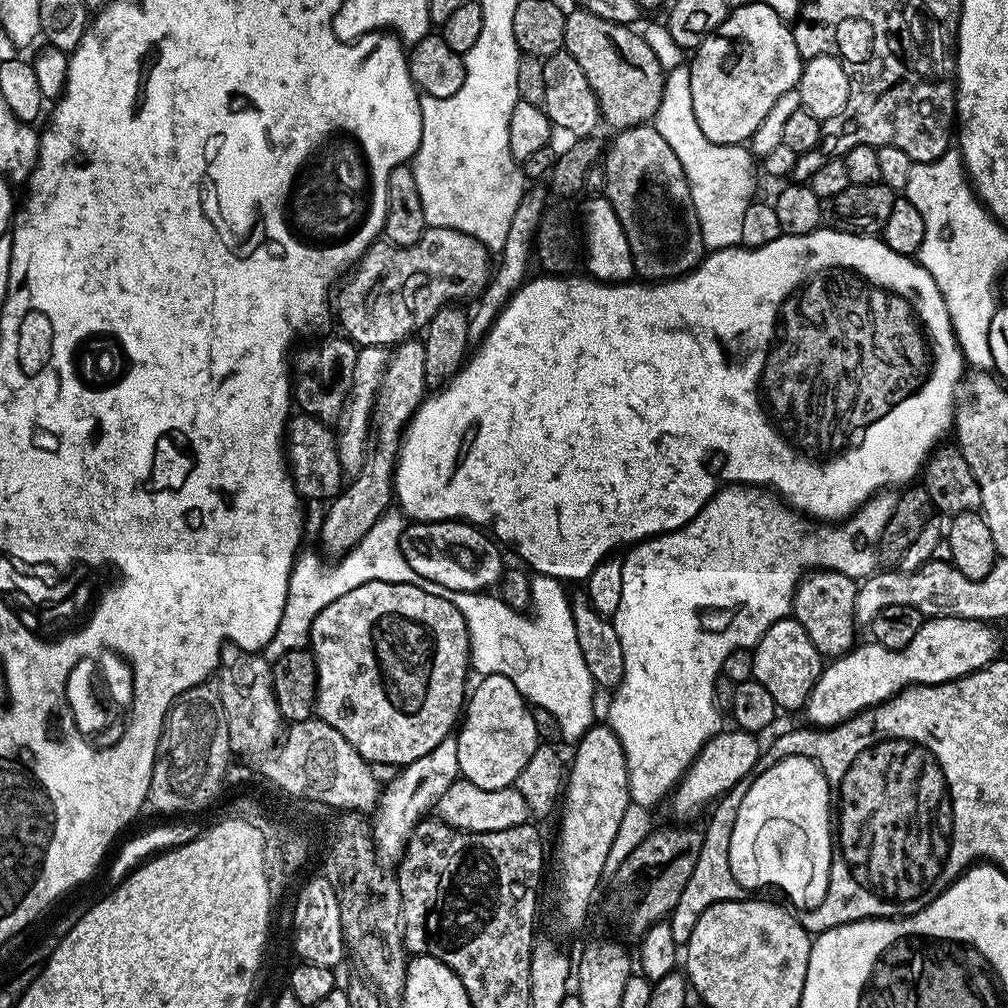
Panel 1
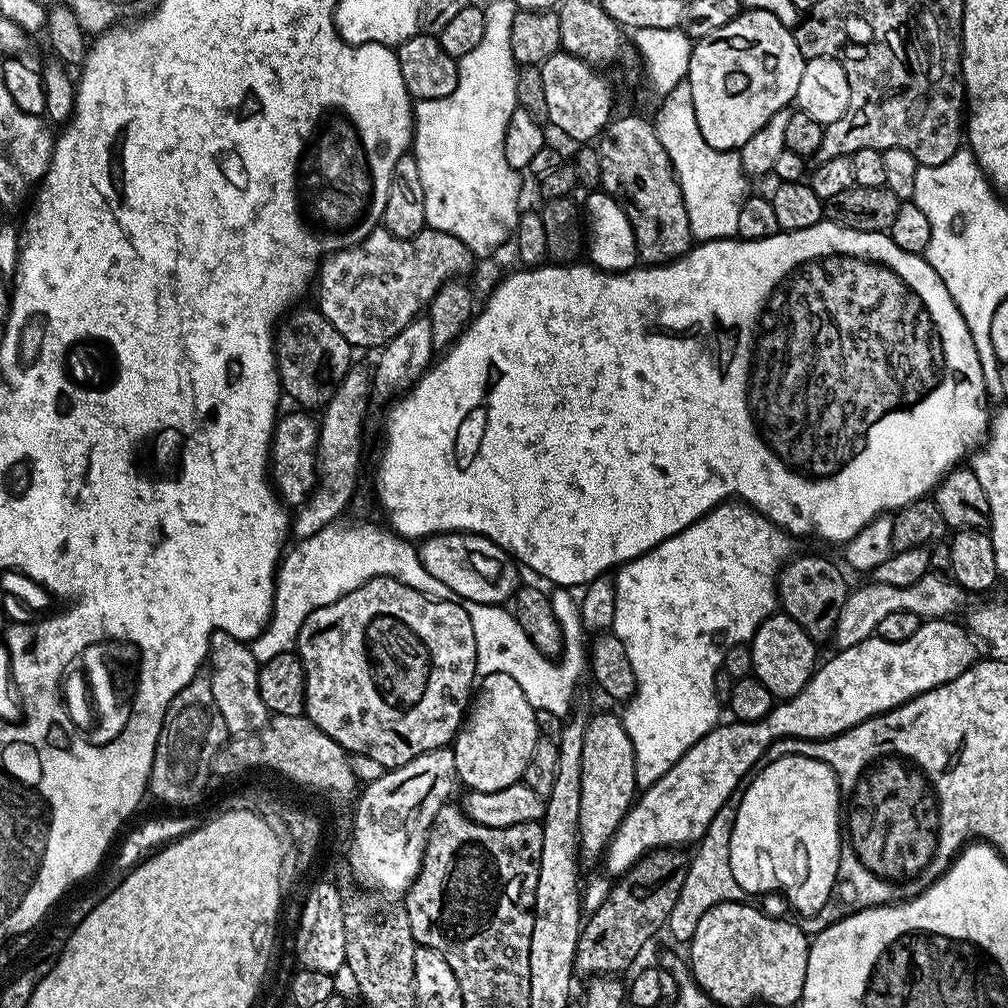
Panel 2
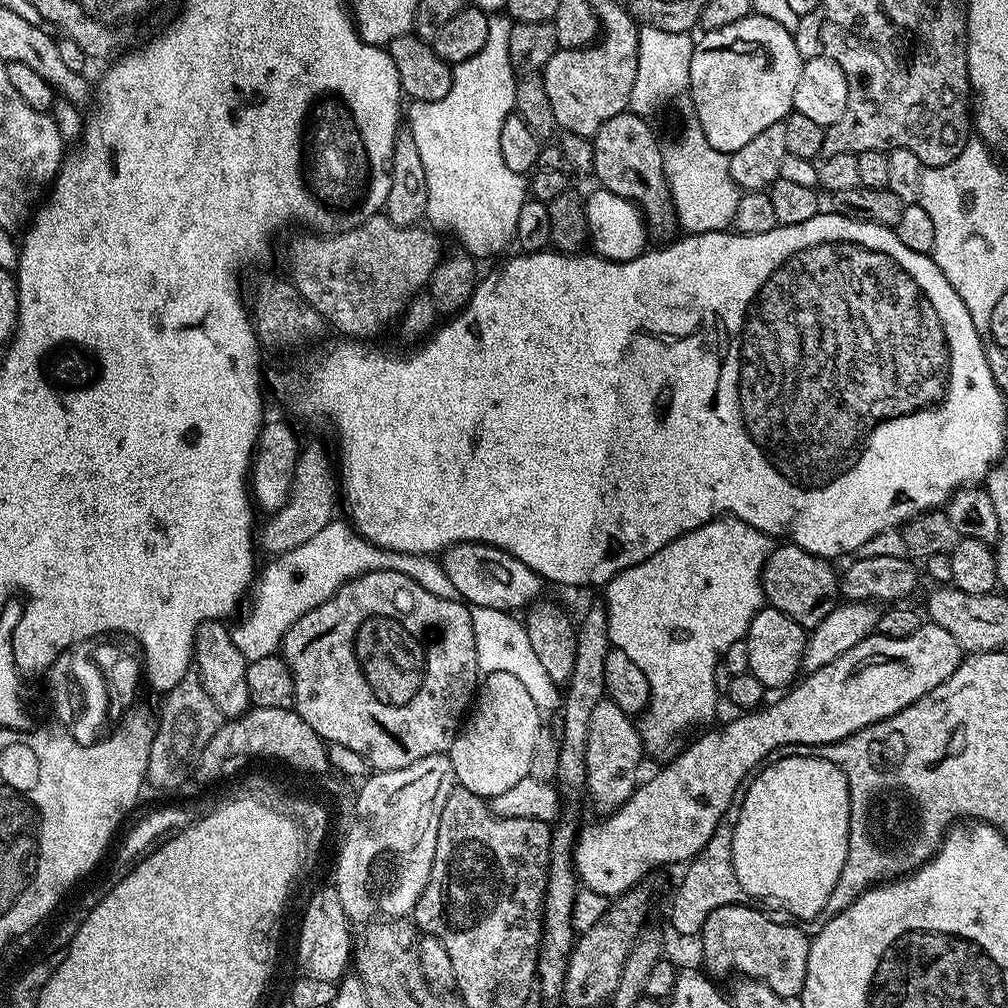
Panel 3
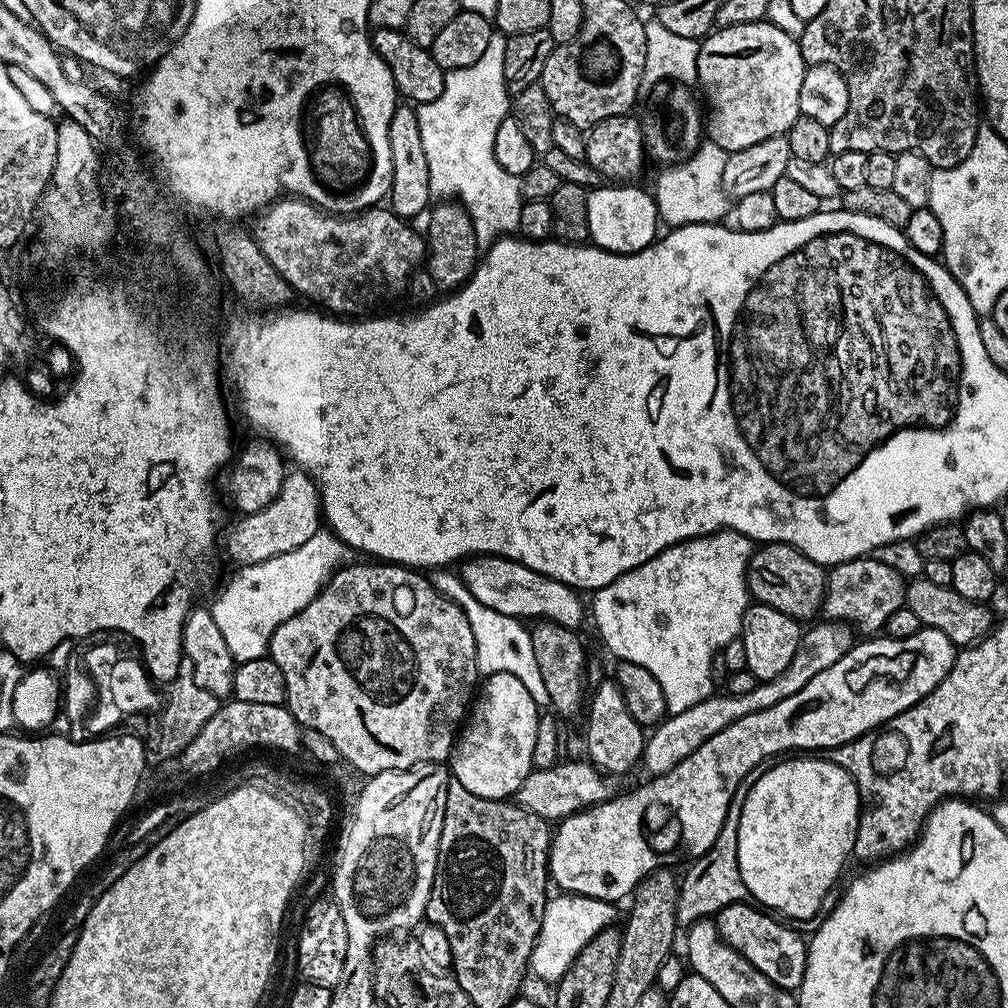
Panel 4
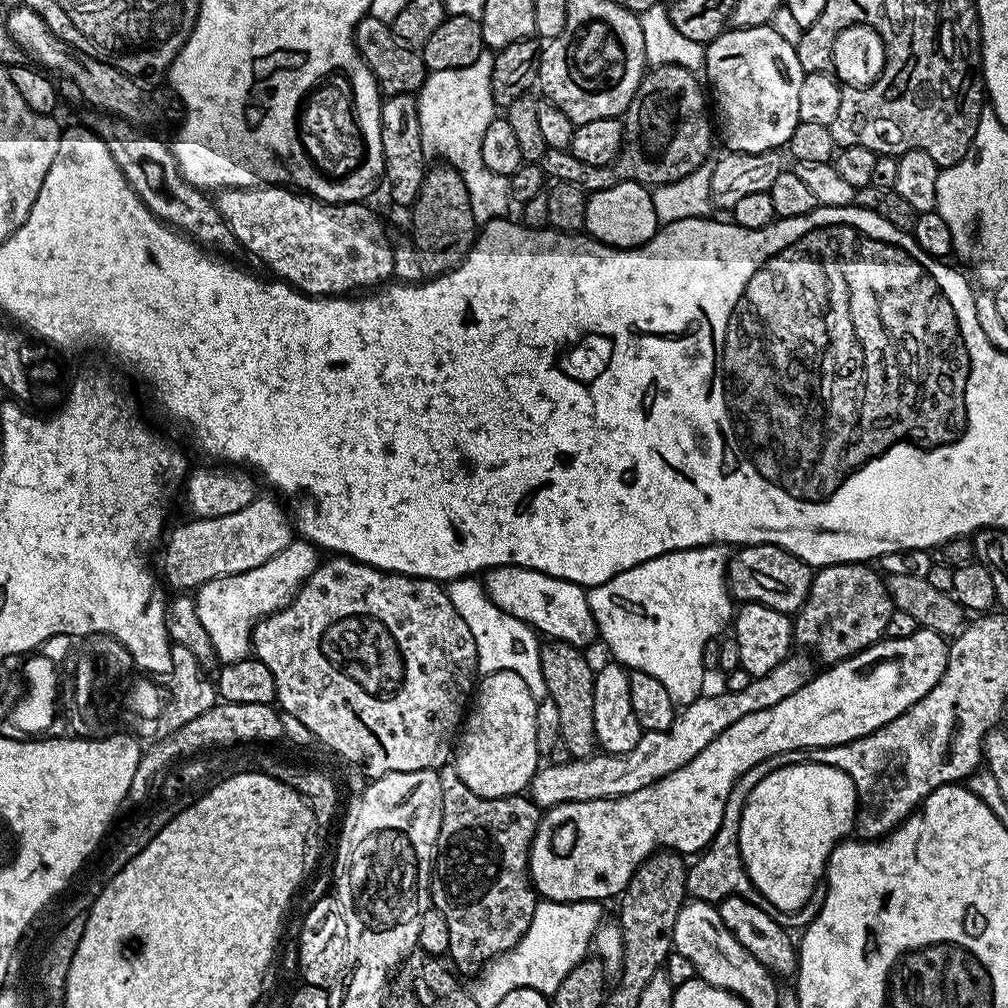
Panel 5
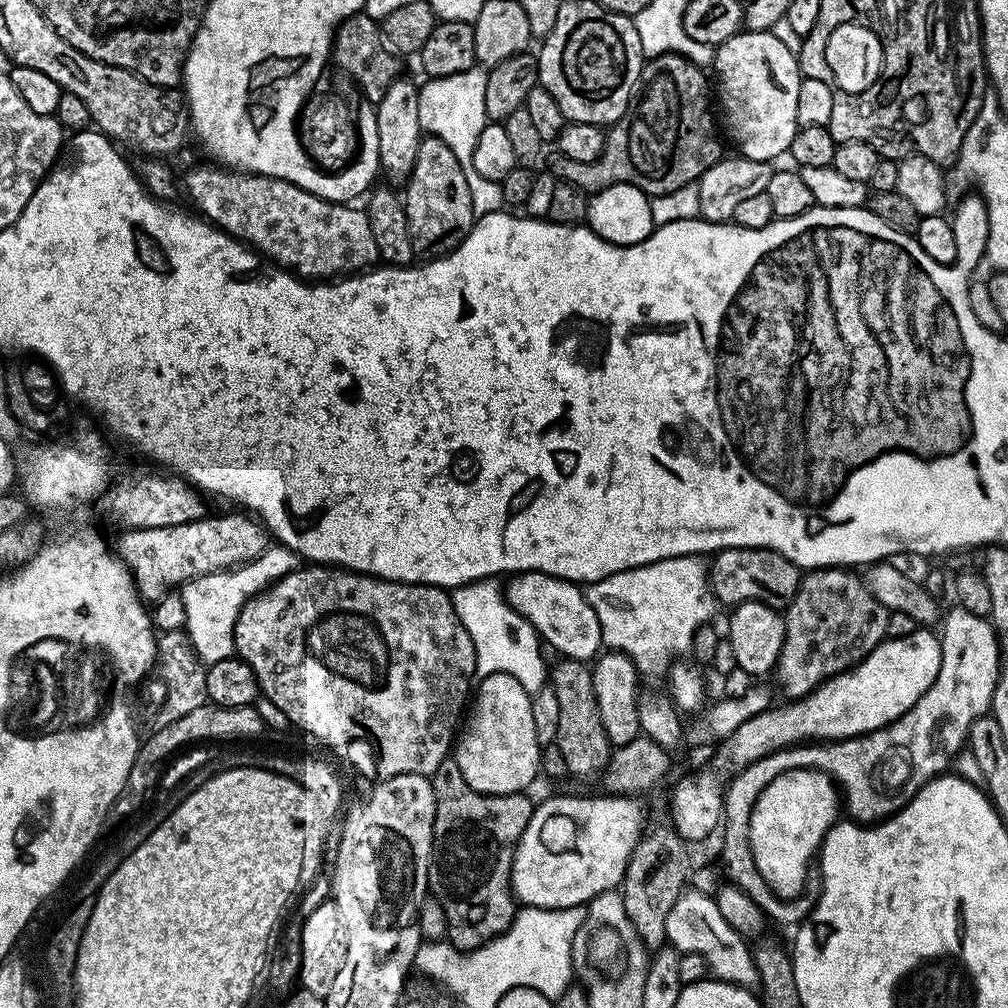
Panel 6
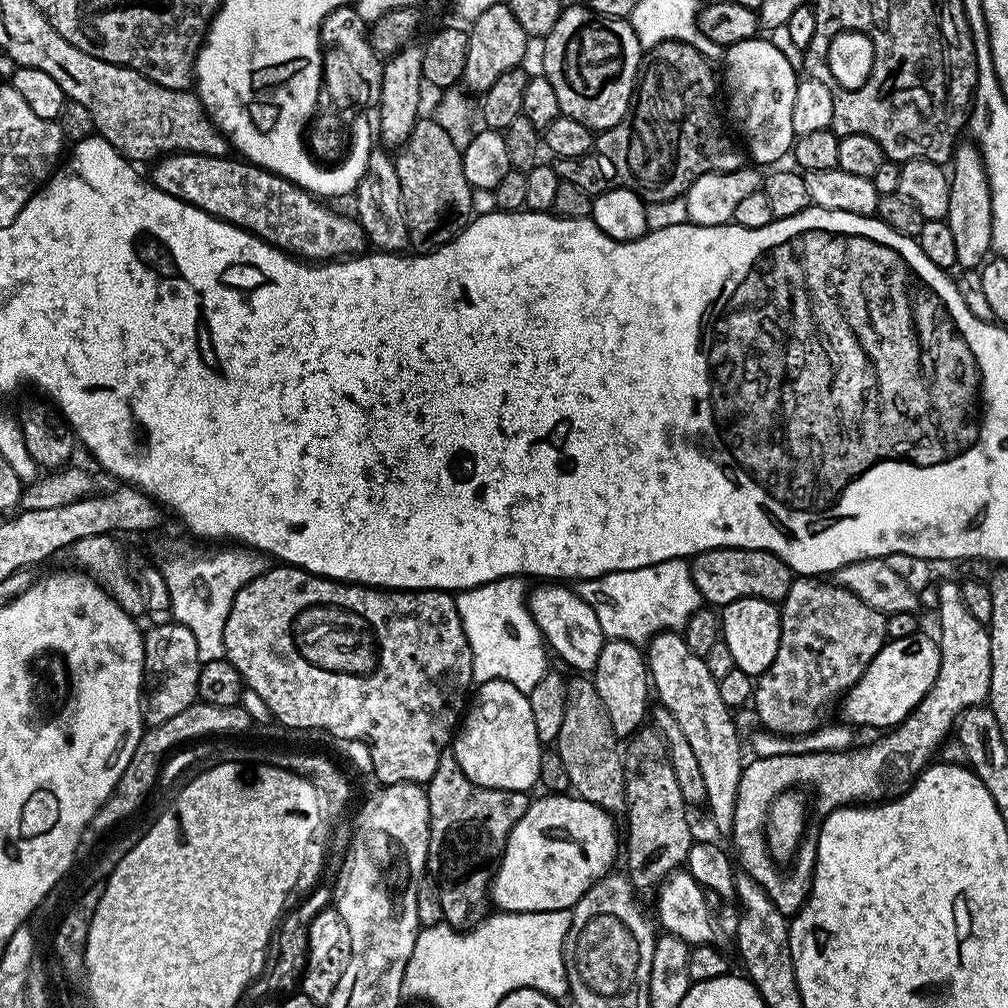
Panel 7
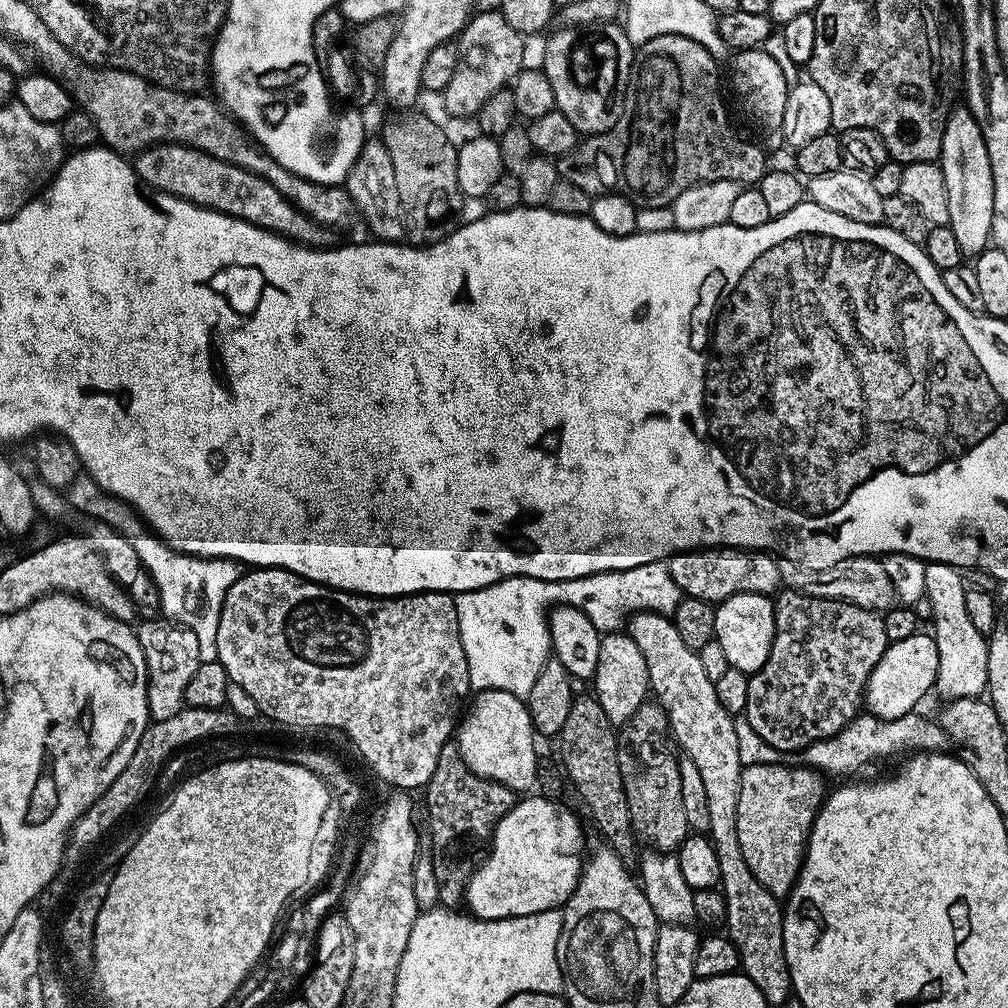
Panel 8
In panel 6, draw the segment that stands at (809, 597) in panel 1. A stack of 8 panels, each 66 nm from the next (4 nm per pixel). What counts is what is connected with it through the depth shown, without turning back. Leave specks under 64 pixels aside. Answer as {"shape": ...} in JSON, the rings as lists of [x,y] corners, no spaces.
{"shape":[[[722,548],[711,557],[708,584],[721,605],[735,606],[746,600],[759,600],[761,604],[783,610],[794,594],[798,594],[801,575],[801,569],[794,562],[770,548]]]}

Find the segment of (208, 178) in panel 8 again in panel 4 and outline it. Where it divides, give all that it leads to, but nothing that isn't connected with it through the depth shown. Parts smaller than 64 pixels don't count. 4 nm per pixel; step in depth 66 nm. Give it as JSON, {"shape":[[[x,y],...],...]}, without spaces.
{"shape":[[[281,198],[272,201],[267,208],[261,208],[251,221],[250,231],[262,254],[270,258],[270,266],[282,274],[293,293],[313,300],[325,313],[341,318],[357,315],[356,304],[368,308],[376,304],[387,292],[396,292],[405,287],[408,277],[417,271],[416,264],[425,259],[426,240],[412,229],[409,221],[400,219],[387,206],[373,206],[362,212],[333,214],[317,208],[310,200],[303,198]]]}

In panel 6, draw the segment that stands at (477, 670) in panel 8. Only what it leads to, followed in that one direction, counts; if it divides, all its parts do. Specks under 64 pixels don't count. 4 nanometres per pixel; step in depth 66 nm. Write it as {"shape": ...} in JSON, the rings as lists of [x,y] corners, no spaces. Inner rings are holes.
{"shape":[[[699,555],[675,556],[653,564],[627,568],[625,572],[616,572],[605,580],[589,583],[586,588],[588,605],[592,607],[594,614],[598,614],[601,641],[611,651],[626,653],[641,673],[667,673],[677,659],[676,652],[691,653],[695,632],[707,625],[716,608],[718,609],[718,601],[708,584],[709,565],[700,560],[703,559]],[[492,578],[474,580],[451,593],[454,610],[474,642],[476,676],[483,678],[495,672],[510,674],[522,682],[527,692],[535,694],[545,687],[548,680],[548,666],[540,657],[542,642],[530,624],[509,606],[501,585],[496,583]]]}

